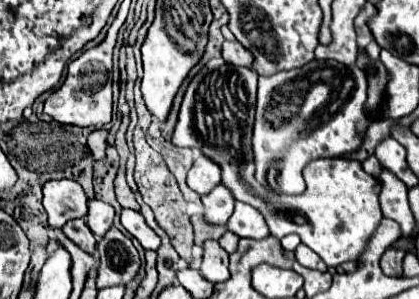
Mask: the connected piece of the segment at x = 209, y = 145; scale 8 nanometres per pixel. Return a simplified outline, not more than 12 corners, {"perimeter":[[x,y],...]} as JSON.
{"perimeter":[[208,60],[172,144],[198,148],[272,236],[298,234],[332,268],[382,220],[358,160],[306,164],[302,194],[254,178],[256,80]]}

